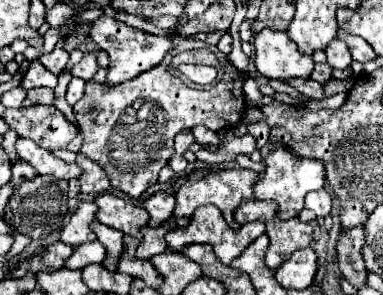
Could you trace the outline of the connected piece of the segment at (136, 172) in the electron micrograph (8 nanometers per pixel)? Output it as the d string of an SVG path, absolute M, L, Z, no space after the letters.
M165 56L157 66L153 66L149 72L143 72L137 76L137 80L129 80L129 84L119 84L117 88L105 88L103 84L91 84L87 82L85 96L73 106L75 118L79 128L83 130L83 146L81 154L95 160L109 176L111 188L125 192L131 198L139 198L149 186L157 184L159 170L169 162L169 158L175 154L173 150L173 138L181 130L191 130L195 124L203 124L211 130L221 128L233 128L245 112L245 100L243 100L243 82L247 80L249 72L237 72L233 64L225 62L225 74L221 82L211 86L209 90L195 90L185 86L177 76L169 74L171 58Z

